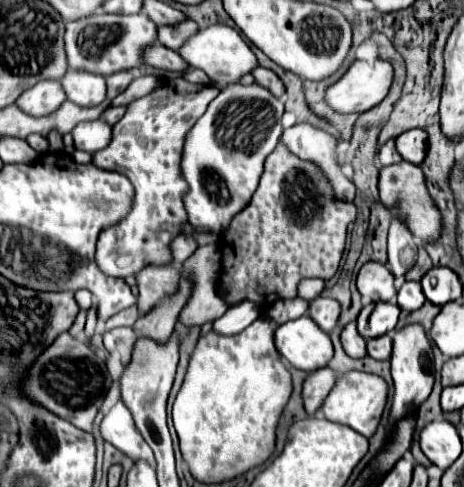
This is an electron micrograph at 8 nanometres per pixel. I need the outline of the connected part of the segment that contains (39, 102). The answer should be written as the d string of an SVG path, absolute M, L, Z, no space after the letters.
M41 80L33 88L27 88L15 104L31 116L47 116L55 112L65 98L67 96L57 80Z

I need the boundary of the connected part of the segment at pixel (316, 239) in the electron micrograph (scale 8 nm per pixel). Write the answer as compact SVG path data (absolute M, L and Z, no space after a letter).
M277 144L265 160L259 188L249 206L219 238L225 288L221 298L229 306L251 300L267 310L281 298L295 298L301 278L333 278L345 250L347 226L355 216L355 206L333 198L333 190L313 164L297 160L283 144Z

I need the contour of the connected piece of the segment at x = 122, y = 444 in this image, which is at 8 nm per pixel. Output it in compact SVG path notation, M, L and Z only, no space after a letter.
M117 402L105 414L101 422L101 436L105 438L105 442L113 444L131 460L147 460L149 464L155 464L153 452L149 452L149 446L145 444L143 436L137 432L133 416L123 402Z

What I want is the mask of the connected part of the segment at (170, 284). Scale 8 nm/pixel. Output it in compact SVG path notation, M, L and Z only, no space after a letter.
M163 264L163 266L145 266L135 274L137 288L139 288L139 312L149 312L161 298L169 296L177 288L179 270L175 264Z

